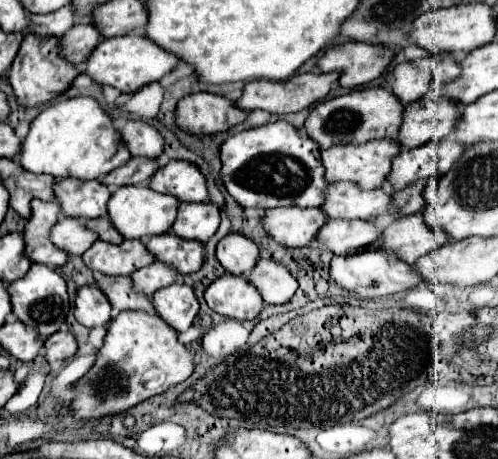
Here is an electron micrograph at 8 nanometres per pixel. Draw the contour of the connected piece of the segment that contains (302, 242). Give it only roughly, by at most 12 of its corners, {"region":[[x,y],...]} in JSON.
{"region":[[322,207],[268,209],[264,229],[286,247],[308,247],[328,221]]}

